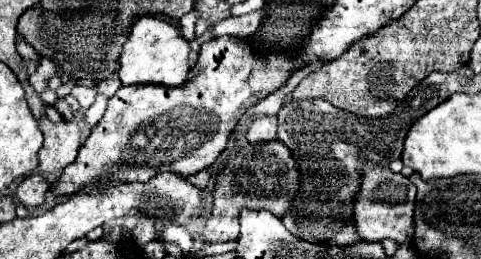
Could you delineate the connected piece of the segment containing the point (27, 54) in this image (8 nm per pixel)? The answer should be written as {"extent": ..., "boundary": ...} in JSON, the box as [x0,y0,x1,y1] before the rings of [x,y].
{"extent":[16,33,41,66],"boundary":[[[17,33],[16,48],[24,59],[30,59],[36,63],[36,66],[39,65],[41,56],[35,52],[35,49],[31,45],[23,40],[19,33]]]}

